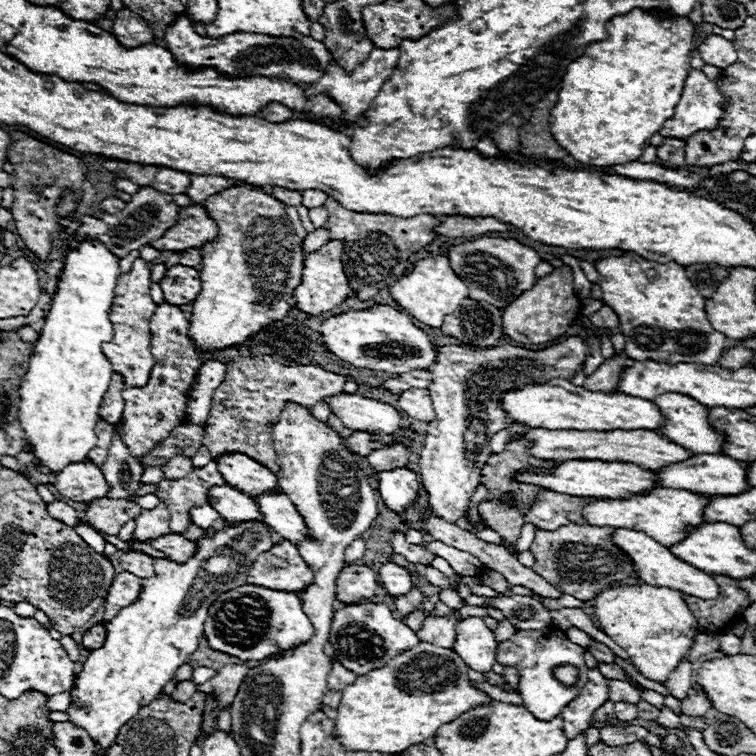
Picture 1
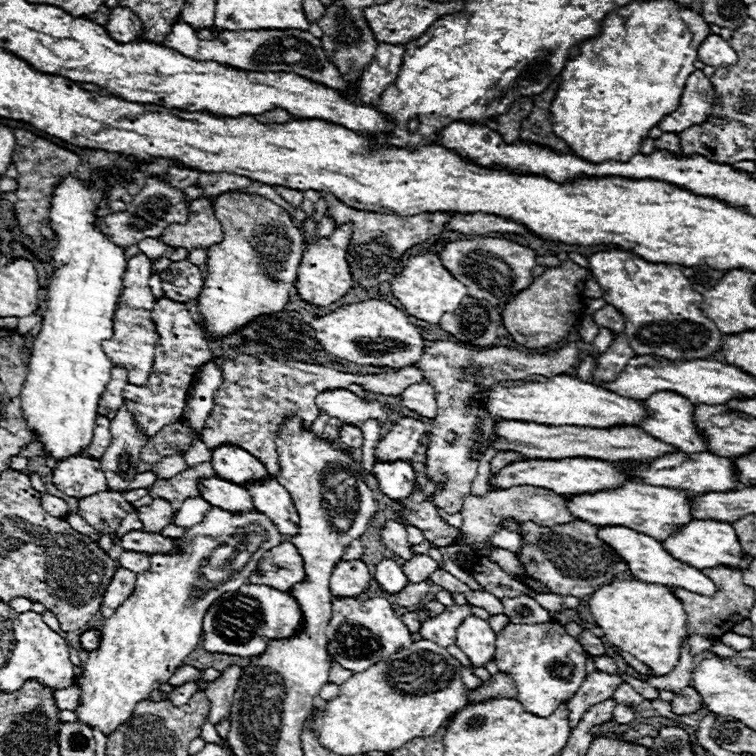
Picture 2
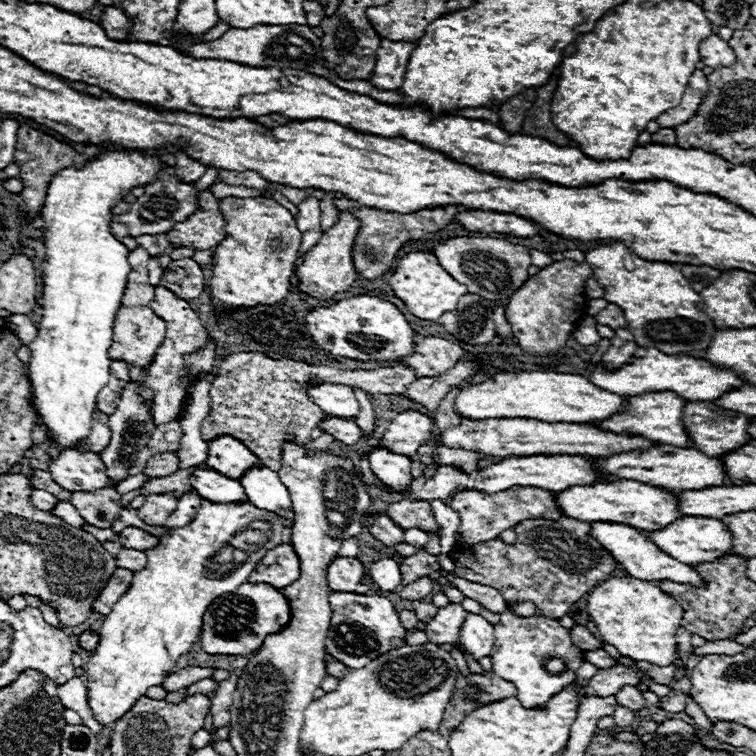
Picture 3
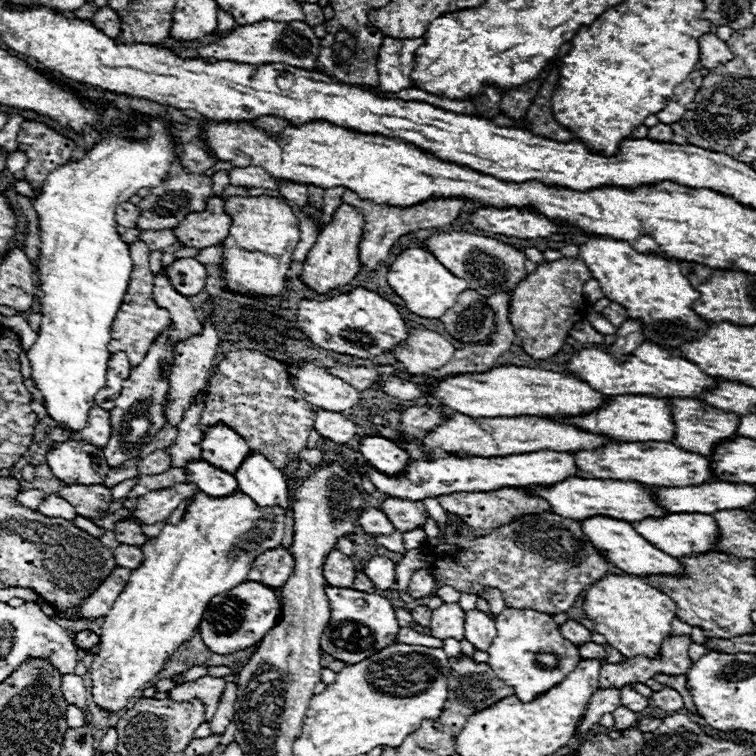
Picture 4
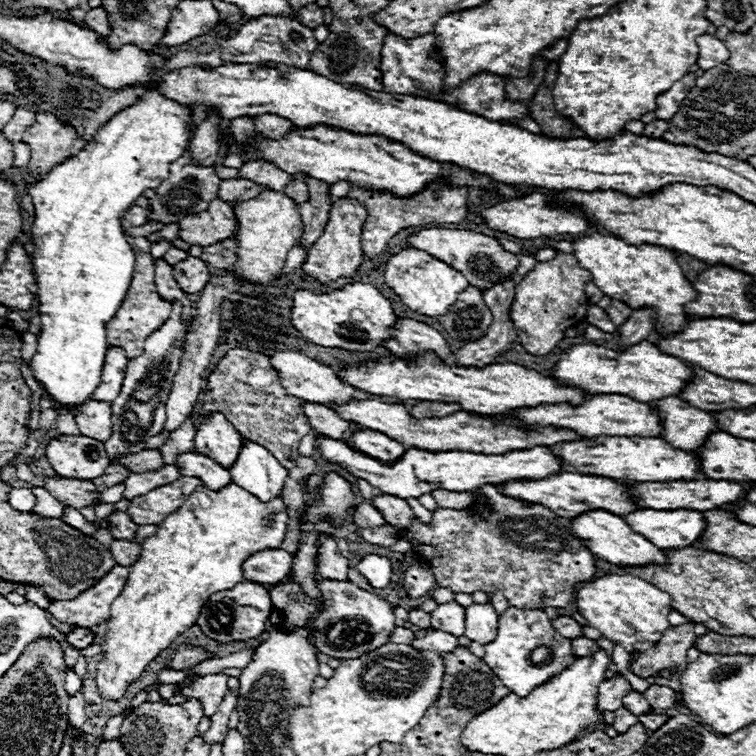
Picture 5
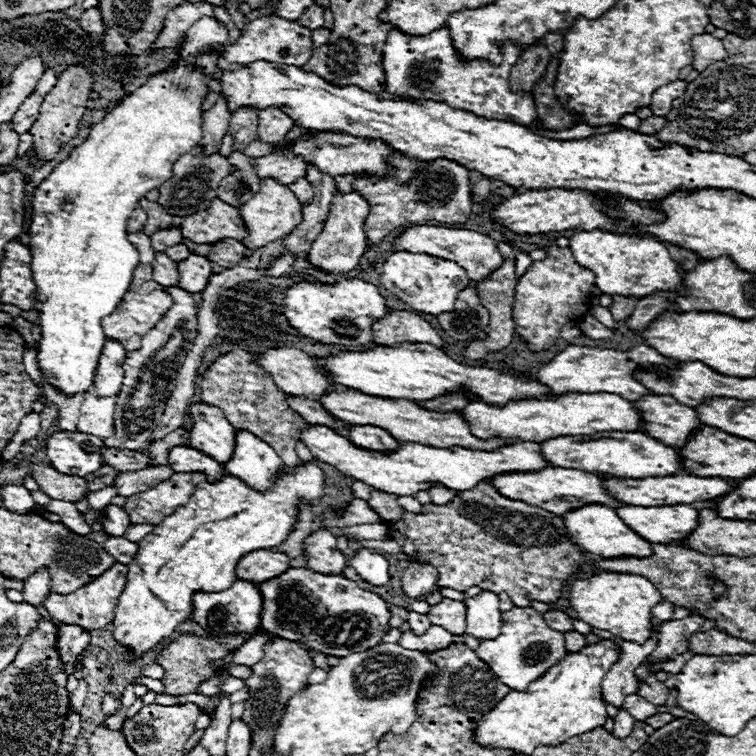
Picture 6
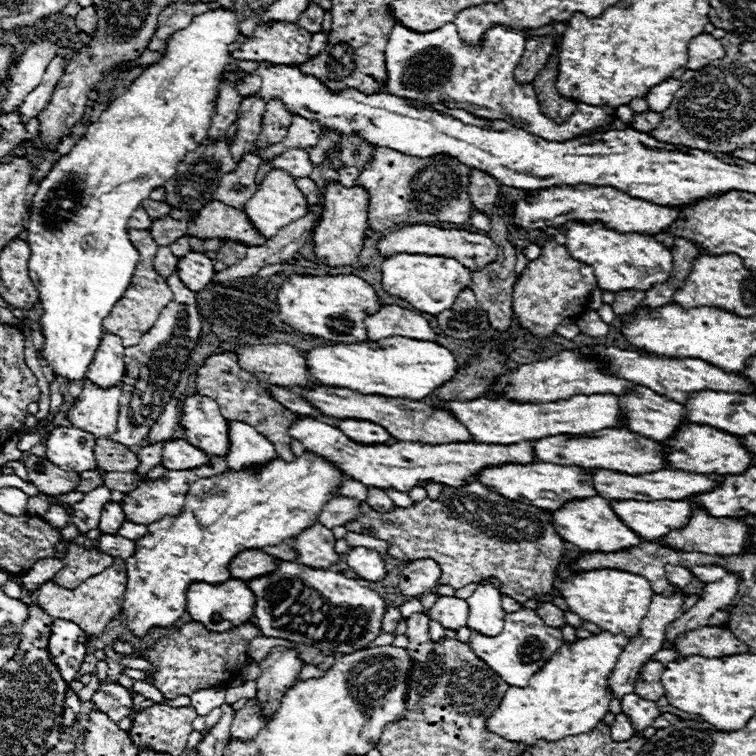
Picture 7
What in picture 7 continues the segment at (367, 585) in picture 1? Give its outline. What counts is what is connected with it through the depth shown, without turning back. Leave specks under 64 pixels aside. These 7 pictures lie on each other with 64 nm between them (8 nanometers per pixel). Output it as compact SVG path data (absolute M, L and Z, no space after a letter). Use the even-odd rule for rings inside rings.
M314 524L306 530L302 530L294 542L292 548L298 554L298 562L304 562L308 566L316 566L316 568L328 568L330 564L338 562L338 554L334 552L334 536L332 530Z

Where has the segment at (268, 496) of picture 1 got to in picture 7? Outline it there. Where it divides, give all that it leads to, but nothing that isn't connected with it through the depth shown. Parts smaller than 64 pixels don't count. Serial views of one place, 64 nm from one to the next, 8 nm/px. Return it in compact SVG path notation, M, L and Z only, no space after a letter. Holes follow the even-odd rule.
M228 422L228 468L238 470L244 466L260 466L260 462L268 462L268 458L276 458L272 442L264 438L254 426L246 422Z

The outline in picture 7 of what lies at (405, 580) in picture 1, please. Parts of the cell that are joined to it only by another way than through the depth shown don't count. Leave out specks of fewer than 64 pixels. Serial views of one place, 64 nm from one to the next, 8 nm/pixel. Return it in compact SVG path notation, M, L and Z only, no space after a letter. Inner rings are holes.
M364 546L350 548L350 552L346 554L346 564L358 574L358 578L364 578L364 580L376 582L386 576L386 568L380 554Z

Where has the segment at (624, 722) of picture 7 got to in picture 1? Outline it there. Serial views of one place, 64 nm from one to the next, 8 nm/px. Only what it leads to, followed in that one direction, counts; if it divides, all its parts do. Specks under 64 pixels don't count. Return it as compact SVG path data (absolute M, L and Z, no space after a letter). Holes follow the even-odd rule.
M616 702L614 706L614 714L620 722L630 722L634 718L638 718L638 708L636 704L628 704L628 702Z

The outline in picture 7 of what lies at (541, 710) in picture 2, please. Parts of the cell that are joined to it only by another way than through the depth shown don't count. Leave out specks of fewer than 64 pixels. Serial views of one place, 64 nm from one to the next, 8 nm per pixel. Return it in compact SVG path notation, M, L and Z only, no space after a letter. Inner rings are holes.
M530 608L510 612L504 620L504 630L498 636L484 636L472 632L472 642L468 646L480 660L484 660L496 674L500 674L504 682L508 682L510 686L528 686L532 674L538 672L544 662L548 662L548 658L562 646L562 632L558 628L546 626L544 620L536 616L536 612Z

